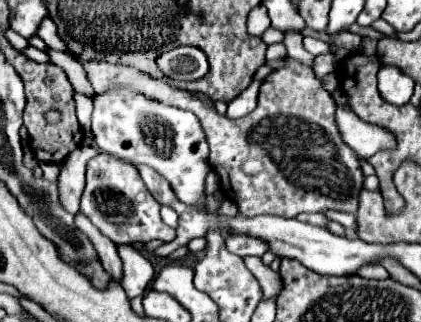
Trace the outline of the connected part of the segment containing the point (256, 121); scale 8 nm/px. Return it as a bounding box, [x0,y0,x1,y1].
[82,57,364,217]

